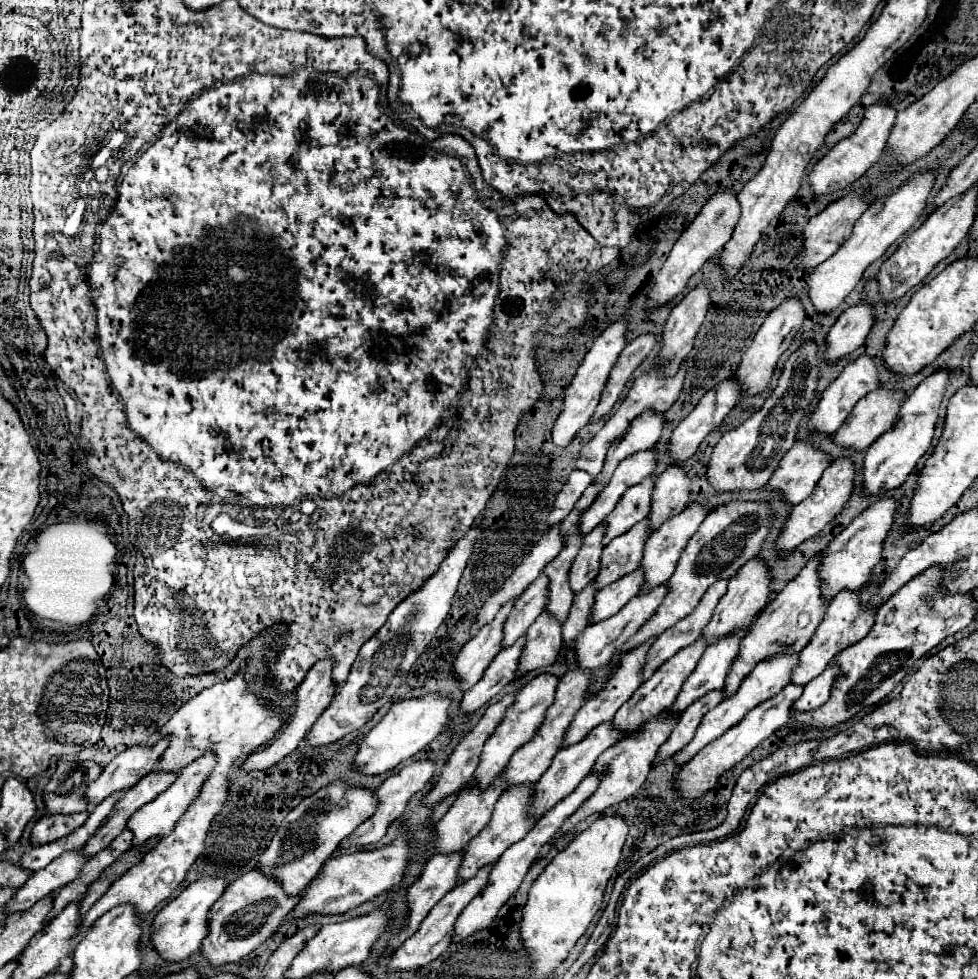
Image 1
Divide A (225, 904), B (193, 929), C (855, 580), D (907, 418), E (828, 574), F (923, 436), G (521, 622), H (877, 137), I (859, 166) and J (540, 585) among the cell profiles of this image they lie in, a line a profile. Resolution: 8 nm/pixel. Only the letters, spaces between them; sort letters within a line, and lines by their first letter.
A
B
C E
D F
G J
H I

